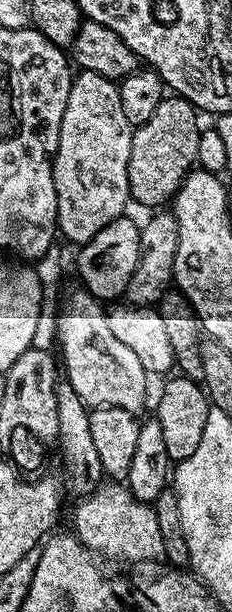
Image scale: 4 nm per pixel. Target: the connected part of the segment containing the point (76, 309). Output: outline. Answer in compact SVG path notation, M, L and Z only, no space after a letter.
M77 288L61 303L62 315L58 318L58 346L62 349L60 364L64 369L65 381L76 388L76 396L86 403L87 407L111 406L122 408L132 415L141 415L141 410L146 406L146 381L148 375L144 364L126 347L120 339L110 330L108 313L102 310L103 303L95 299L94 295L85 288Z

